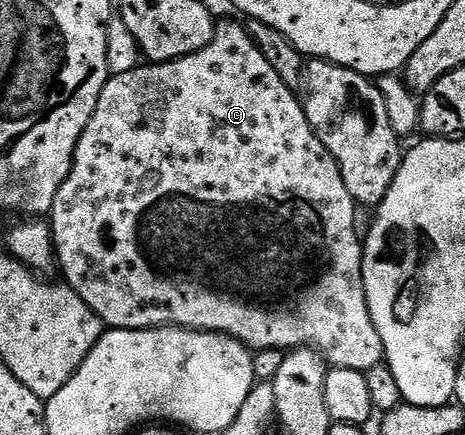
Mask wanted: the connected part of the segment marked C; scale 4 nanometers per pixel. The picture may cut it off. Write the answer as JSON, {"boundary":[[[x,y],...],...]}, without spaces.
{"boundary":[[[219,22],[215,27],[215,35],[197,52],[187,54],[184,58],[174,58],[168,62],[151,62],[150,64],[141,64],[133,68],[133,72],[124,74],[111,74],[108,77],[105,88],[101,88],[101,96],[97,100],[97,108],[81,136],[81,140],[75,149],[75,159],[71,165],[69,176],[65,184],[61,184],[61,192],[57,192],[57,200],[53,200],[53,208],[49,215],[49,225],[51,228],[51,239],[55,242],[55,256],[58,269],[63,269],[62,281],[70,286],[89,308],[93,308],[95,315],[103,321],[104,327],[112,330],[153,330],[157,326],[183,326],[186,330],[211,330],[214,334],[227,334],[230,338],[235,338],[243,342],[252,351],[261,350],[282,350],[290,352],[296,348],[310,348],[319,351],[324,359],[332,367],[353,368],[354,370],[367,371],[369,368],[380,365],[384,361],[383,345],[381,336],[377,336],[377,328],[373,324],[373,316],[369,316],[369,304],[365,296],[365,284],[363,283],[363,242],[361,234],[355,231],[355,210],[357,204],[349,196],[349,188],[345,188],[345,180],[341,176],[339,166],[333,160],[333,156],[317,140],[313,128],[309,124],[307,114],[303,111],[302,101],[297,97],[296,91],[290,90],[277,76],[273,64],[265,60],[261,48],[251,39],[251,34],[247,31],[246,25],[239,22]]]}

